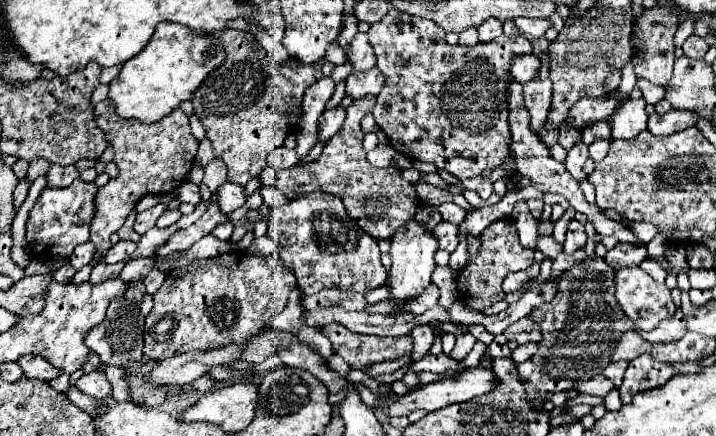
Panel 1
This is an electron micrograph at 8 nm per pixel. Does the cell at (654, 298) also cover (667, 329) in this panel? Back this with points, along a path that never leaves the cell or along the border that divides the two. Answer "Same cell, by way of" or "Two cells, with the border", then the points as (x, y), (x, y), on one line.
Two cells, with the border (636, 326), (641, 331), (652, 331), (658, 328), (661, 321), (672, 317), (676, 309)

